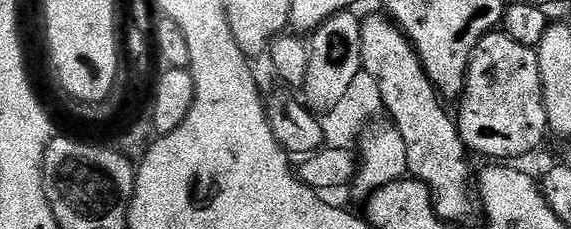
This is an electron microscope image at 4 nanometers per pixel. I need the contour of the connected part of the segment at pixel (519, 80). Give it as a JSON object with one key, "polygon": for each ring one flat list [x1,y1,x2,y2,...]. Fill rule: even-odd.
{"polygon":[[501,30,488,32,479,39,467,66,467,81,458,104,459,133,463,145,474,155,492,156,495,162,515,162,518,156,529,155,549,132,538,51,513,42]]}

